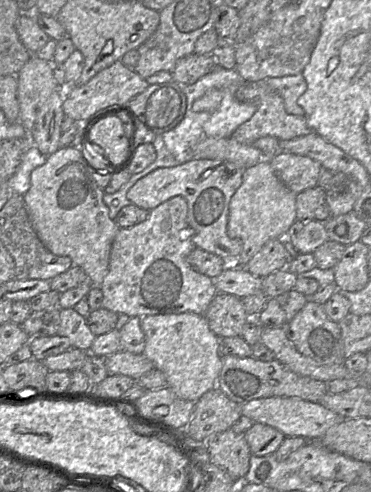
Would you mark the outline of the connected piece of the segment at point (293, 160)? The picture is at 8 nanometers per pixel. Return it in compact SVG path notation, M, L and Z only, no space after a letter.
M278 152L269 162L279 179L295 194L318 186L322 167L310 157Z

